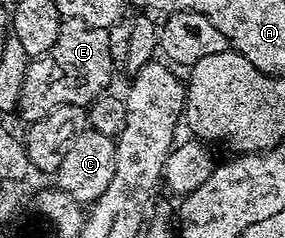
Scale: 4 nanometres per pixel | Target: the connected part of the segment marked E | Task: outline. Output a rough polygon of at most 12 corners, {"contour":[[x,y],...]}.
{"contour":[[64,20],[28,65],[25,121],[109,91],[108,29]]}

